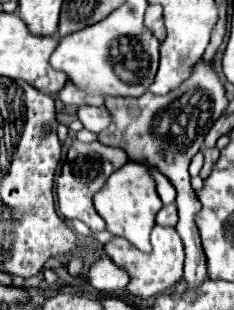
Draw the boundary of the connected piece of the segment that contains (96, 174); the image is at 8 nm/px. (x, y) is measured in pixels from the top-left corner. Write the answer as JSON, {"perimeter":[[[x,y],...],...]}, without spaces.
{"perimeter":[[[73,140],[73,144],[67,150],[67,160],[63,162],[61,174],[57,178],[59,212],[69,220],[79,218],[81,222],[85,222],[89,226],[91,232],[103,232],[105,230],[105,222],[97,214],[97,210],[93,208],[91,198],[115,170],[119,170],[123,164],[127,164],[127,160],[129,158],[121,148],[111,148],[111,146],[105,146],[105,144],[97,142],[97,140],[89,142],[89,144]]]}

